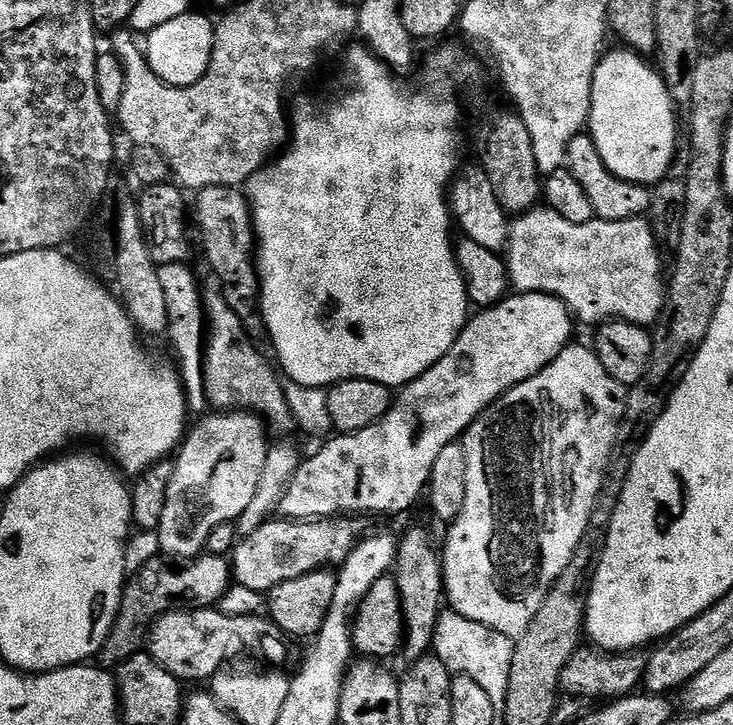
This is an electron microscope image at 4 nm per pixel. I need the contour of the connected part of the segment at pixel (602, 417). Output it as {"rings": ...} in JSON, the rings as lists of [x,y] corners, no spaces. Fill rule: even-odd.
{"rings":[[[591,347],[565,348],[560,357],[552,364],[547,364],[537,376],[514,386],[506,395],[495,400],[488,409],[468,427],[468,431],[462,437],[462,443],[466,450],[466,502],[462,510],[451,521],[448,532],[448,541],[442,544],[442,559],[444,561],[444,591],[447,603],[451,611],[470,618],[470,622],[482,622],[482,626],[490,626],[498,630],[498,634],[506,634],[513,638],[521,636],[530,626],[534,614],[542,606],[546,594],[552,589],[552,584],[570,566],[570,558],[574,558],[574,550],[582,542],[582,538],[588,529],[588,523],[592,521],[594,502],[598,498],[598,490],[602,486],[604,467],[608,465],[608,459],[612,453],[612,447],[616,441],[616,435],[620,424],[624,420],[626,410],[626,388],[618,383],[610,374],[606,374],[606,366],[597,358]]]}

